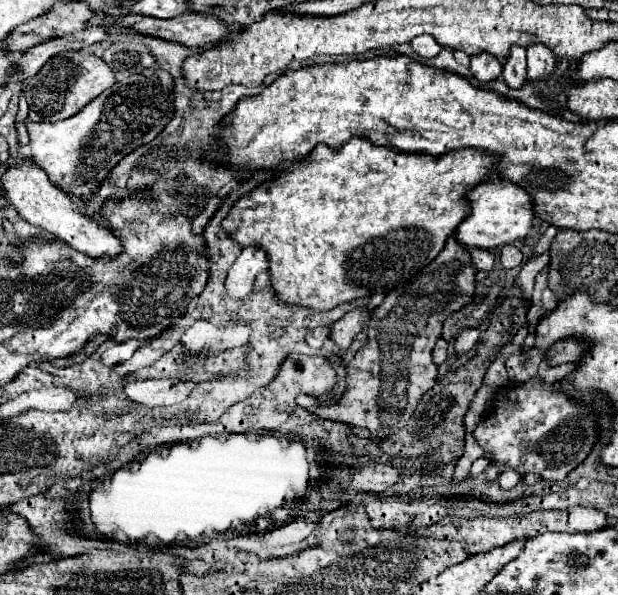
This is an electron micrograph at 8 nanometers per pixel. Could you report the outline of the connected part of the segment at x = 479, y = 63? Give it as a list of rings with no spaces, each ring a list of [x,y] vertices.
[[[478,54],[478,56],[472,56],[470,58],[472,64],[470,64],[470,70],[474,74],[476,80],[480,82],[490,82],[490,80],[496,80],[500,74],[502,74],[502,64],[498,58],[492,58],[490,54]]]

